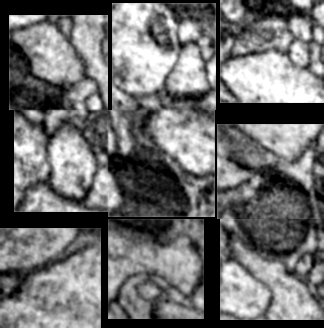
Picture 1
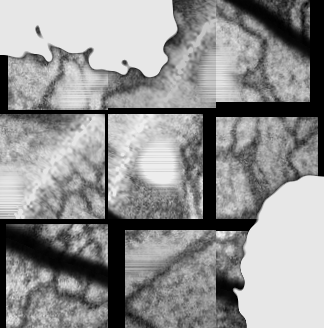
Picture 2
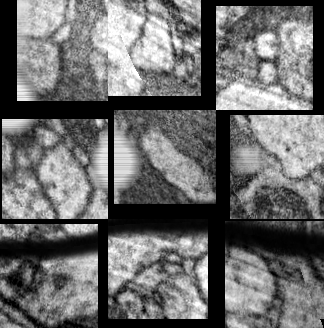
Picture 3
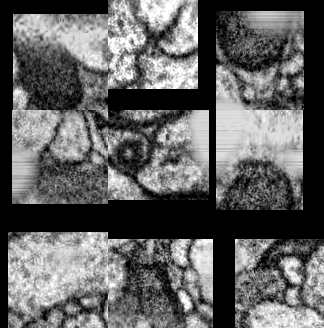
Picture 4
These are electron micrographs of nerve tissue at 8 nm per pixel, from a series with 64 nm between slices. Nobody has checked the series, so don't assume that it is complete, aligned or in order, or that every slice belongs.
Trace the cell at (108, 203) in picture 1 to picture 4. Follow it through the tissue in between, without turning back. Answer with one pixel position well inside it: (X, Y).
(190, 34)

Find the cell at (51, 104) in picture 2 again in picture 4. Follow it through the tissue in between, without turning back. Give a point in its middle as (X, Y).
(73, 144)

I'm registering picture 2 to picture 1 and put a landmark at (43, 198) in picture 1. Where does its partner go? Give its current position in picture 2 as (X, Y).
(41, 306)

